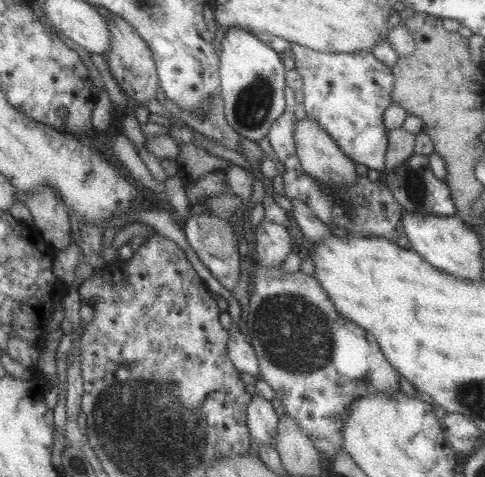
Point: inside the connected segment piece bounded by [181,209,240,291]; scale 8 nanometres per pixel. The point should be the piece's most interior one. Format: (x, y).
(212, 240)

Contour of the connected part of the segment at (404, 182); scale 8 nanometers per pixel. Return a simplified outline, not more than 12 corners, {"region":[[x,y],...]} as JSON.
{"region":[[411,155],[385,174],[409,213],[453,216],[449,187],[427,155]]}

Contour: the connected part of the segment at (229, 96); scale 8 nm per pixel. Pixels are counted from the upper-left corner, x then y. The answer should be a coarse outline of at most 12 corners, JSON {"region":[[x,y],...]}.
{"region":[[231,27],[219,57],[227,124],[249,140],[284,111],[285,68]]}

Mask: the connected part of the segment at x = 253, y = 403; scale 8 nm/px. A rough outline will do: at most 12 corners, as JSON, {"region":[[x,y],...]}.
{"region":[[253,393],[245,407],[254,442],[275,446],[279,412]]}

